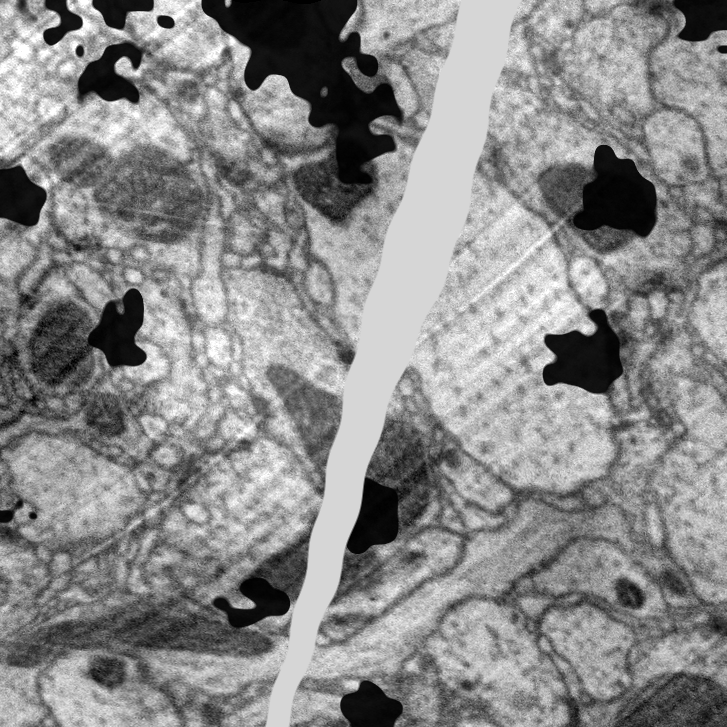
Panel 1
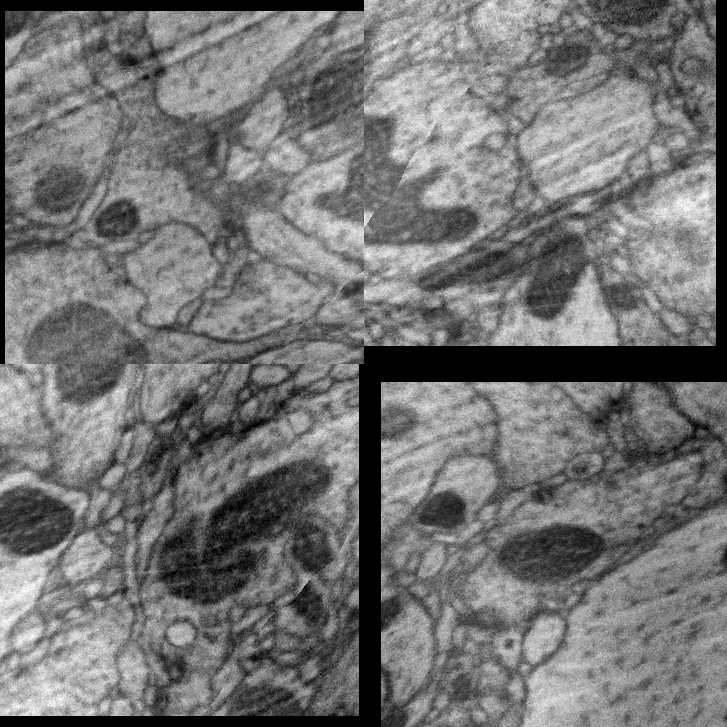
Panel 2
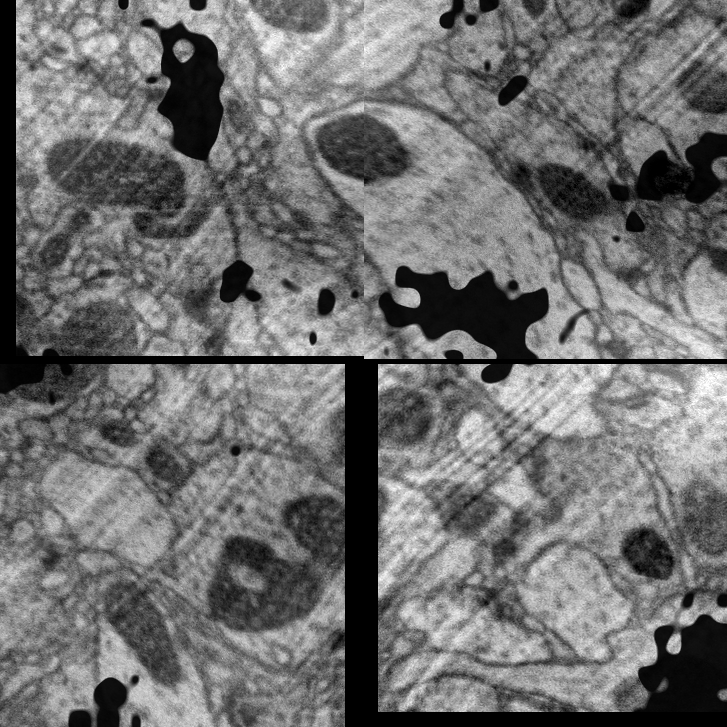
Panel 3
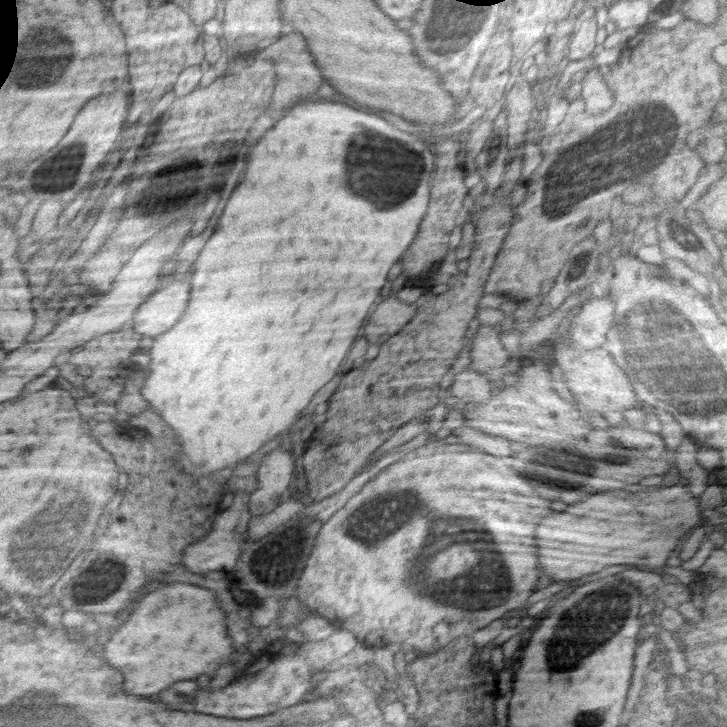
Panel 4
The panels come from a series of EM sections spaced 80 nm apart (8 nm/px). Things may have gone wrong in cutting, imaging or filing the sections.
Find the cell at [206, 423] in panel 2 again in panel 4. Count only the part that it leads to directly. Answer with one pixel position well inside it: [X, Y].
[582, 43]

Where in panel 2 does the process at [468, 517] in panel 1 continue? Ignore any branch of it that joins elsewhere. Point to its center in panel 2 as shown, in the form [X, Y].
[240, 163]

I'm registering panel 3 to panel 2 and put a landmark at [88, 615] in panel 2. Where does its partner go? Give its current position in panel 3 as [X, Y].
[300, 249]

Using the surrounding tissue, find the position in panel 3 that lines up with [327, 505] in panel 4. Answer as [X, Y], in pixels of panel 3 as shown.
[406, 468]

